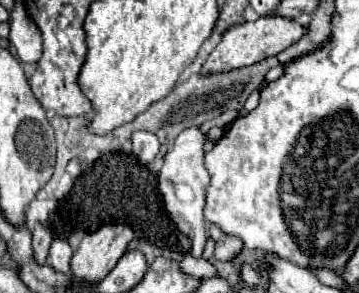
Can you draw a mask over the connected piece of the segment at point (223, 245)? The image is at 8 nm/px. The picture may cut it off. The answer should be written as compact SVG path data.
M211 225L211 227L209 227L209 233L211 233L211 237L213 237L215 243L217 243L217 247L215 247L215 257L217 257L219 261L231 261L231 259L235 259L235 257L241 253L241 249L243 249L241 239L229 237L229 235L223 233L217 225Z

